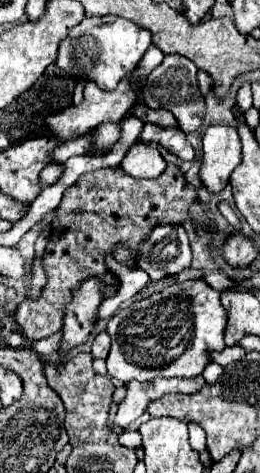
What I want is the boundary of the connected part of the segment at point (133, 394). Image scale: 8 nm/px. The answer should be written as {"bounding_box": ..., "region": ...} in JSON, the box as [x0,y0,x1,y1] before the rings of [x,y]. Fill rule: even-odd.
{"bounding_box":[114,375,206,427],"region":[[[196,375],[196,379],[154,379],[152,383],[132,381],[126,385],[126,397],[118,405],[114,423],[120,427],[128,427],[144,413],[150,401],[166,393],[196,393],[204,385],[206,381],[202,375]]]}

